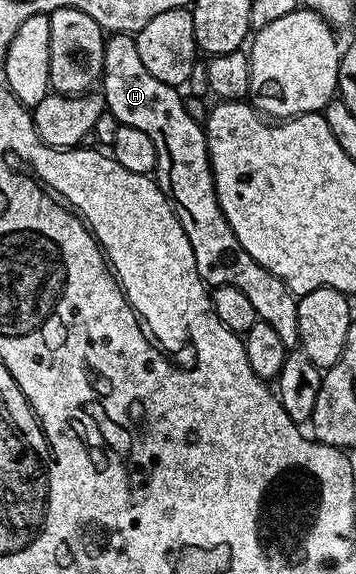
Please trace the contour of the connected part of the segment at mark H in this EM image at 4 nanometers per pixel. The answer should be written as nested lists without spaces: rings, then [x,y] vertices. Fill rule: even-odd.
[[[115,32],[109,33],[104,40],[103,86],[104,105],[120,121],[120,125],[139,128],[141,132],[146,132],[146,136],[150,136],[156,153],[154,177],[160,184],[160,190],[172,203],[176,218],[182,224],[182,228],[190,240],[190,248],[194,248],[194,264],[198,276],[209,287],[233,286],[246,292],[246,300],[250,300],[250,304],[254,304],[257,319],[270,324],[270,328],[274,328],[274,332],[278,332],[284,347],[295,347],[298,342],[297,299],[286,288],[286,284],[282,284],[282,280],[278,280],[278,276],[274,276],[268,269],[259,266],[244,251],[242,244],[234,236],[234,232],[218,204],[212,165],[208,159],[208,140],[204,127],[186,114],[181,91],[170,84],[162,84],[162,80],[158,80],[154,76],[150,76],[150,72],[146,72],[146,64],[142,64],[142,56],[138,56],[138,48],[133,35]]]

